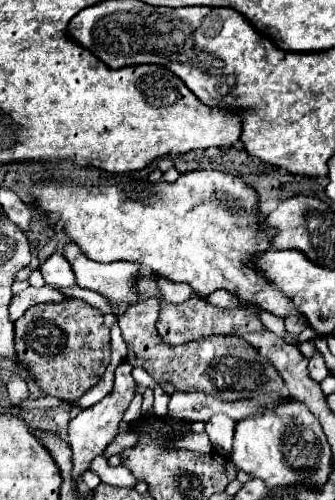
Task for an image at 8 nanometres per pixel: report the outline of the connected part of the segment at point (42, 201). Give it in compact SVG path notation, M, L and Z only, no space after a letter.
M192 170L180 174L180 178L172 184L154 184L144 180L92 188L46 180L34 184L32 192L38 198L38 206L42 210L48 214L60 214L66 236L96 262L138 262L160 278L170 282L186 282L200 298L208 298L214 290L226 290L238 298L242 306L252 306L278 318L300 314L294 302L290 302L290 298L286 298L278 288L274 288L272 282L252 262L258 254L270 250L276 230L264 226L264 216L258 212L256 190L238 176L218 170Z

